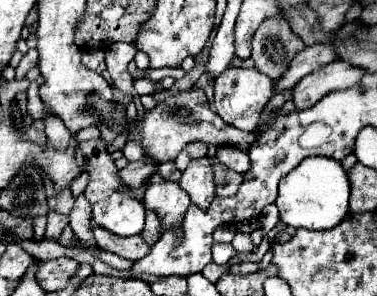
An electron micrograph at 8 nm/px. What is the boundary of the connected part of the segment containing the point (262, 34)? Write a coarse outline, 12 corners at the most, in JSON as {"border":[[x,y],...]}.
{"border":[[283,17],[255,31],[251,57],[279,81],[305,47]]}

